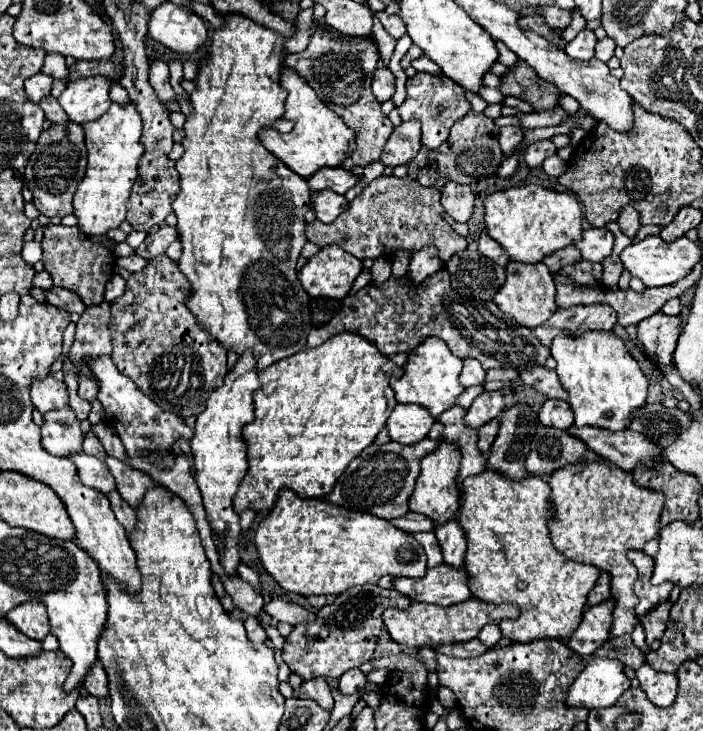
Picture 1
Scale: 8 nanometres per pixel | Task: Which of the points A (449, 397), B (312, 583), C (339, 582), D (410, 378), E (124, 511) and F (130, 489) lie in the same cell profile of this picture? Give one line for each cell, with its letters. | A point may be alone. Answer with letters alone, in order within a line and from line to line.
A D
B C
E
F

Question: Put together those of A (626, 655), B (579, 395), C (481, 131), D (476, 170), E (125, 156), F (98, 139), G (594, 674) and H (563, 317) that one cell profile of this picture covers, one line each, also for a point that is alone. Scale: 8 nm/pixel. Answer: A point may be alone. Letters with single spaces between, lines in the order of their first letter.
A
B
C D
E F
G
H

